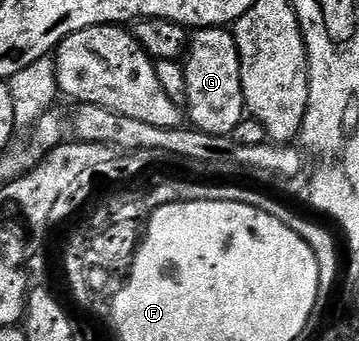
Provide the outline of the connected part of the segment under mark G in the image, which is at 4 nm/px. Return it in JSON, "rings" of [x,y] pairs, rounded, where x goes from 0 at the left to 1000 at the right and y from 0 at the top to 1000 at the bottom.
{"rings":[[[638,79],[554,82],[526,109],[513,167],[518,299],[529,352],[549,384],[593,399],[638,399],[688,337],[680,252],[669,217],[669,158]]]}

